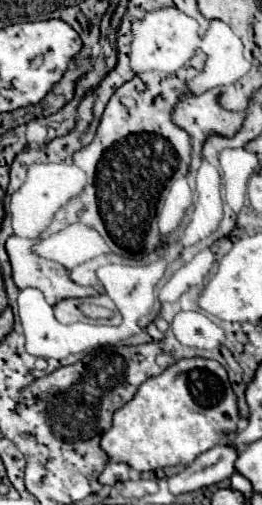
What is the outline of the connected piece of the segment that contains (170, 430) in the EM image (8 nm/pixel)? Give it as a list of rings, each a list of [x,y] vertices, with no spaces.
[[[180,359],[178,363],[170,365],[162,375],[144,381],[138,387],[134,399],[114,413],[112,427],[102,435],[100,447],[110,461],[122,461],[140,473],[170,465],[188,465],[200,453],[216,445],[228,443],[232,433],[236,431],[238,419],[240,415],[236,407],[236,395],[230,387],[226,369],[212,359]]]

